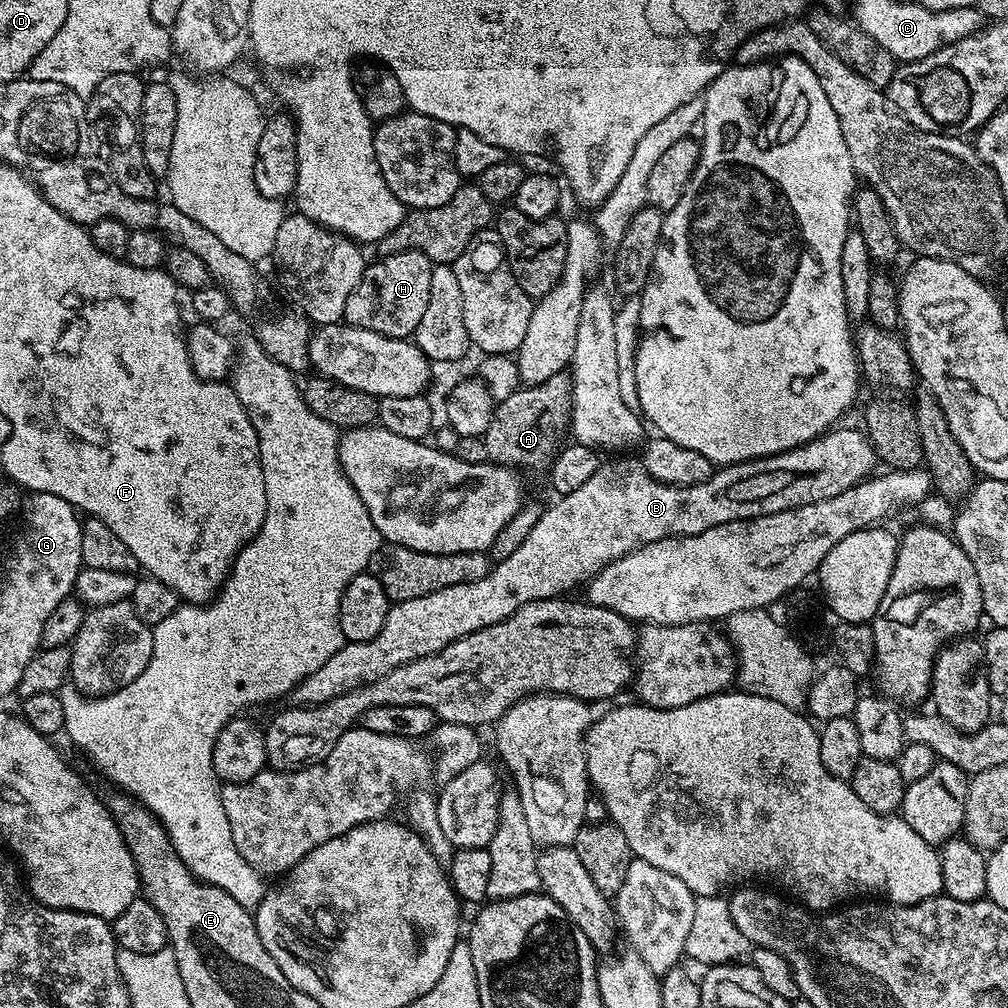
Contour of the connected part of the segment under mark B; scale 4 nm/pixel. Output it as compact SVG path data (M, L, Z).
M833 427L824 435L792 448L789 452L759 456L757 460L717 467L712 476L706 478L706 482L690 486L658 482L639 459L605 459L599 470L579 490L553 499L553 504L545 507L538 524L530 530L522 546L505 561L493 563L486 578L478 578L478 582L446 586L446 590L434 590L434 594L422 594L422 598L395 601L388 609L382 630L378 630L374 638L362 642L345 642L338 654L334 654L334 658L326 662L326 666L314 670L314 674L310 674L290 693L291 703L296 706L325 704L342 694L378 682L378 678L390 674L390 670L398 670L398 666L409 664L418 658L426 658L466 634L474 634L486 626L494 626L494 622L510 618L514 610L530 602L554 600L571 593L568 591L575 584L583 585L599 574L606 565L613 564L628 552L650 542L658 542L667 536L702 534L702 530L710 530L710 526L722 526L735 520L753 520L798 506L810 506L810 502L822 502L826 498L834 498L834 494L842 494L842 490L850 490L850 486L873 475L872 467L878 464L878 457L867 435L859 427L840 427Z

